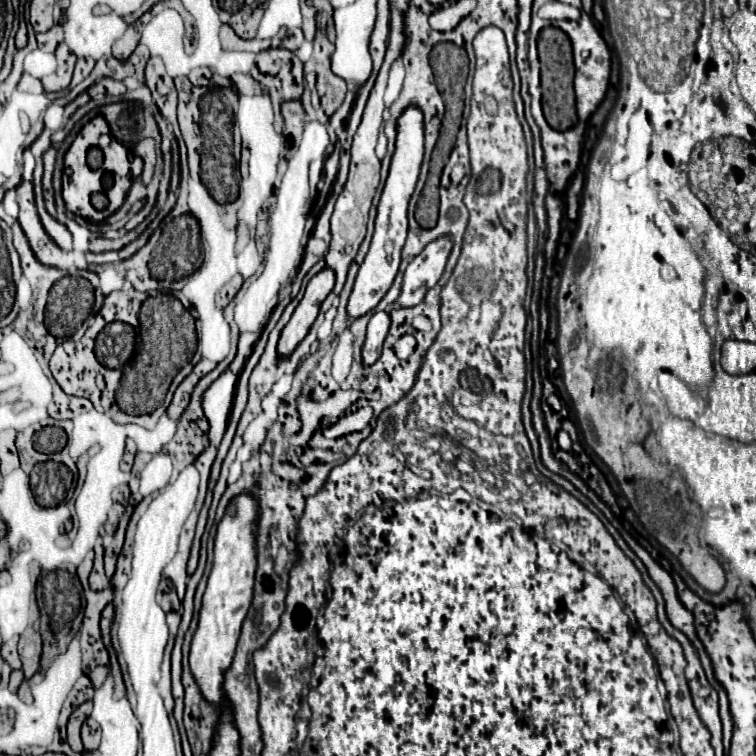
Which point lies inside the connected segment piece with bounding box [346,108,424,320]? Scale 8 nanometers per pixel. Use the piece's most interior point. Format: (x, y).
(377, 272)

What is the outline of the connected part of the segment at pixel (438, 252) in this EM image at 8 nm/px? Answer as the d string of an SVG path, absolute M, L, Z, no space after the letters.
M448 236L434 240L432 244L428 244L428 248L424 248L406 268L404 272L404 282L402 282L402 290L398 296L398 306L400 308L412 308L418 306L428 288L432 288L446 266L446 260L450 256L452 250L452 242Z

